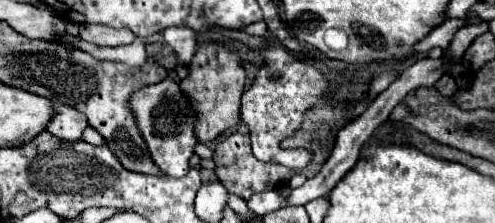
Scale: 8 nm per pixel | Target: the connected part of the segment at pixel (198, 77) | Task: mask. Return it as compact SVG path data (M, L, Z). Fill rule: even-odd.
M202 43L188 69L190 75L180 83L180 89L192 103L192 109L198 117L194 135L198 141L212 141L226 129L232 129L240 123L240 97L246 85L244 69L238 61L238 55L218 43Z

